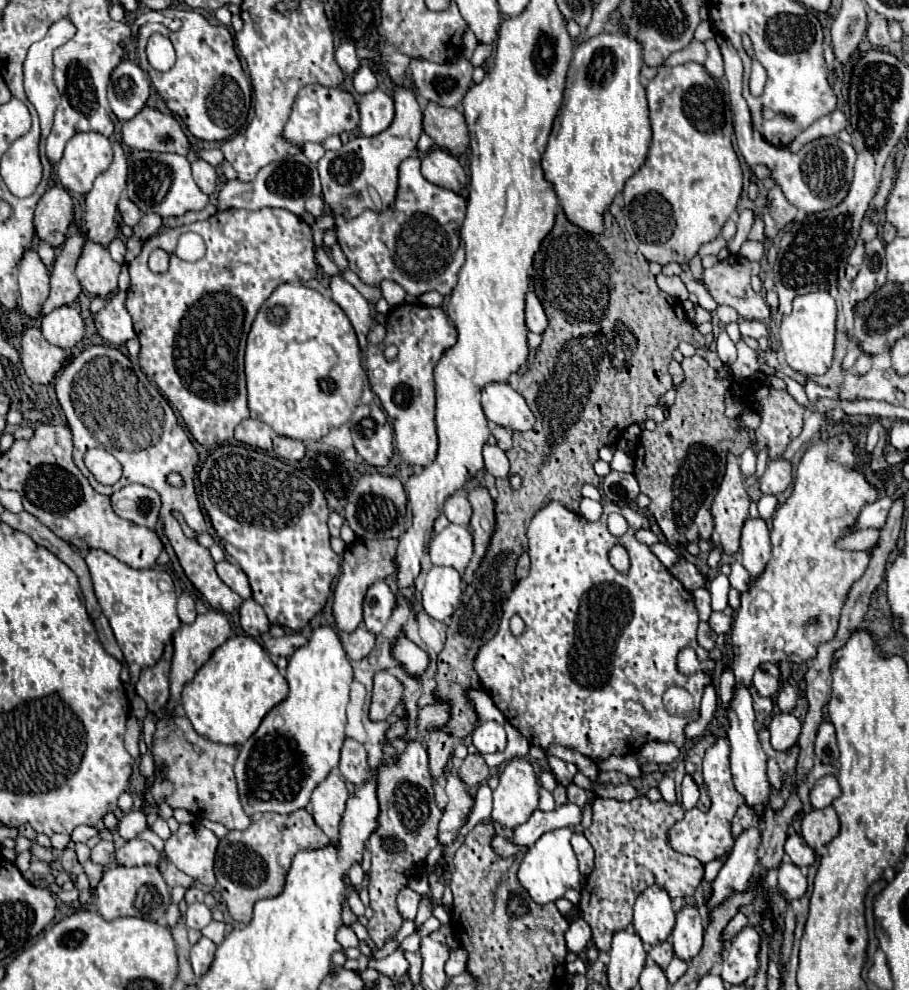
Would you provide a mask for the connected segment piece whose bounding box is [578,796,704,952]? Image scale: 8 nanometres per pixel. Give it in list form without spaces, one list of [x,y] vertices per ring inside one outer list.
[[[638,796],[630,802],[618,802],[598,798],[594,802],[592,826],[584,830],[584,836],[596,852],[594,870],[582,888],[582,900],[578,904],[580,916],[592,928],[592,940],[600,952],[610,950],[612,934],[626,928],[632,920],[632,906],[640,892],[658,884],[666,888],[670,898],[690,898],[696,886],[704,878],[704,866],[694,856],[676,852],[668,844],[668,830],[684,816],[680,804],[666,804],[664,800],[648,802],[646,796]]]

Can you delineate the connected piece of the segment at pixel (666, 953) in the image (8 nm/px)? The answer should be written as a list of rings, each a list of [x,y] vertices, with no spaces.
[[[666,940],[666,942],[658,944],[658,946],[654,946],[648,956],[650,956],[650,960],[656,962],[660,968],[666,968],[668,962],[674,958],[674,948],[670,946],[670,940]]]

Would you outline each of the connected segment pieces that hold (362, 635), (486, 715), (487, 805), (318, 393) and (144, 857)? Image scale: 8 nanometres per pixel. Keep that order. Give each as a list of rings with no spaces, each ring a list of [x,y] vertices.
[[[360,624],[350,634],[342,632],[340,640],[342,640],[342,646],[344,646],[344,650],[346,650],[350,660],[362,660],[374,648],[374,634],[370,634],[364,624]]]
[[[470,690],[468,692],[468,698],[472,700],[476,712],[478,712],[478,720],[484,722],[484,720],[496,720],[496,722],[502,722],[502,714],[500,710],[496,708],[496,704],[492,702],[492,698],[484,692],[484,690]]]
[[[482,784],[478,788],[474,812],[476,812],[476,816],[482,816],[484,820],[490,820],[490,812],[492,812],[492,790],[488,788],[488,784]]]
[[[282,284],[262,304],[246,343],[246,388],[248,408],[262,418],[278,436],[294,440],[322,440],[332,428],[350,420],[364,386],[364,368],[354,328],[344,310],[330,298],[308,286]]]
[[[128,840],[118,852],[116,852],[116,862],[120,866],[144,866],[144,864],[156,864],[160,858],[160,852],[144,842],[144,840]]]

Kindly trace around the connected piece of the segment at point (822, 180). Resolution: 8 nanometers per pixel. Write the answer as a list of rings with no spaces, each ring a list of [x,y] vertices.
[[[716,36],[716,42],[718,42],[720,52],[724,56],[724,70],[726,70],[726,78],[728,78],[728,90],[730,90],[730,104],[732,104],[732,112],[734,112],[734,132],[736,132],[736,142],[738,142],[738,148],[740,148],[744,160],[750,166],[756,166],[756,164],[768,166],[772,172],[772,178],[782,188],[788,202],[804,212],[820,212],[820,210],[828,210],[832,206],[838,206],[844,200],[844,196],[848,194],[848,188],[852,182],[852,170],[854,170],[854,160],[856,160],[856,152],[854,152],[852,144],[846,144],[838,138],[816,138],[814,142],[808,142],[796,154],[792,154],[786,148],[770,146],[760,136],[760,132],[752,126],[750,110],[746,106],[746,100],[742,98],[742,62],[740,62],[740,56],[730,46],[730,42],[724,40],[722,36]]]

